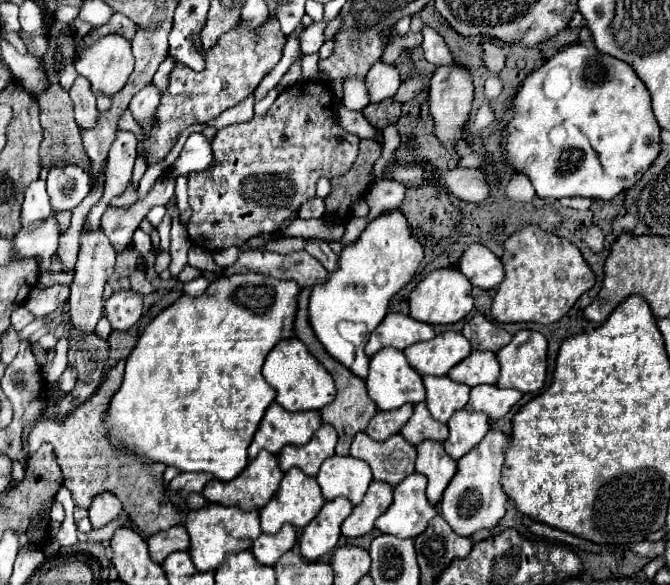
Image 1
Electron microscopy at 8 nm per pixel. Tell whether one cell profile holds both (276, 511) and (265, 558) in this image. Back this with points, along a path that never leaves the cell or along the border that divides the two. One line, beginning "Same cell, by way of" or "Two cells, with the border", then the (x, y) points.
Two cells, with the border (263, 532), (269, 534), (277, 533), (286, 523), (292, 524), (295, 528), (299, 530)

